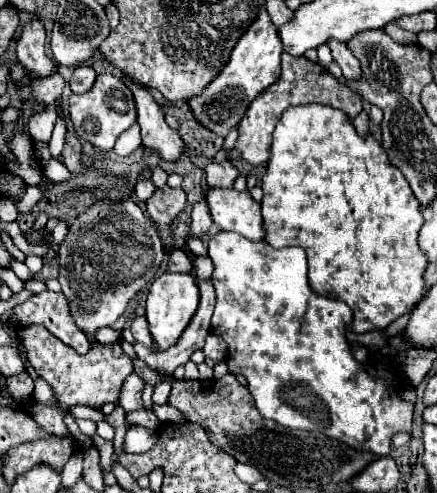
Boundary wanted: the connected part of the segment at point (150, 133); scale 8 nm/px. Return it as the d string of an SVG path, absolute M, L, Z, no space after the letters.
M128 84L134 94L136 108L138 108L138 124L142 128L142 144L150 152L158 154L164 162L176 162L184 154L184 140L180 138L178 130L172 130L166 120L164 112L156 104L156 100L144 88L136 88Z

